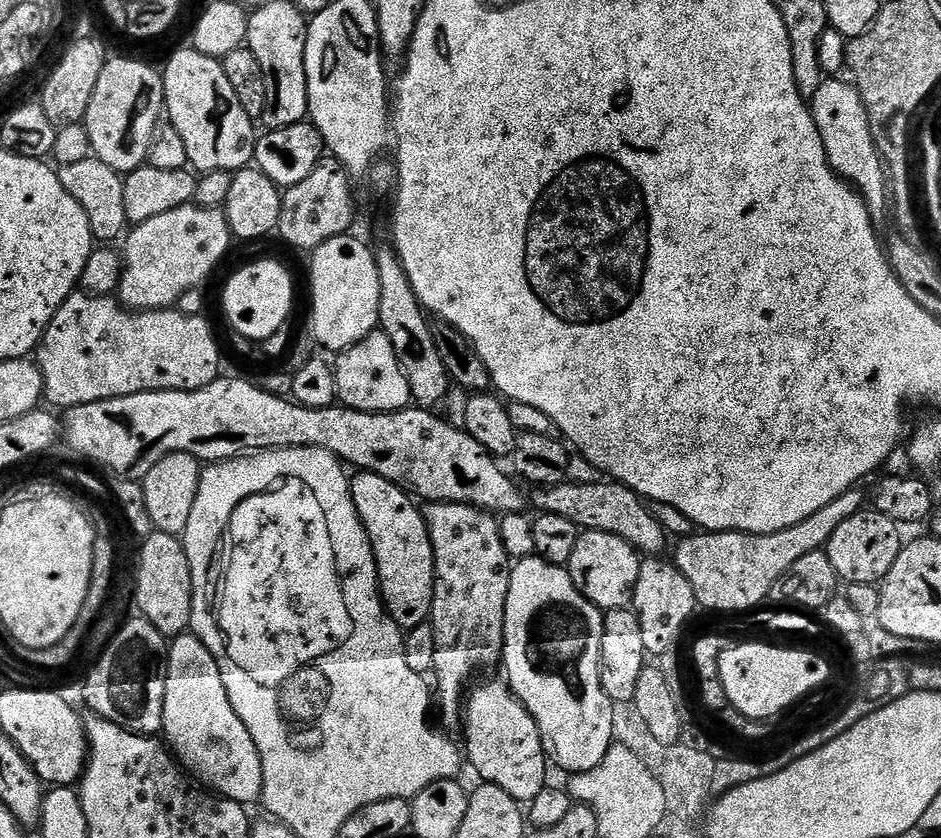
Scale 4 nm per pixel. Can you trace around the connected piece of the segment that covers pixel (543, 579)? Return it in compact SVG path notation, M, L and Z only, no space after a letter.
M535 554L512 564L502 657L502 668L508 671L506 683L534 718L547 759L571 774L594 770L614 745L613 702L602 690L600 677L603 625L604 612L577 590L567 567L546 562Z

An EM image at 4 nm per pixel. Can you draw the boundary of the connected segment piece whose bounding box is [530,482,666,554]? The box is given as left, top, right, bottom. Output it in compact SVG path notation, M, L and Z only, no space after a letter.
M605 482L603 484L556 484L553 488L542 488L531 493L530 504L540 512L562 514L581 530L605 532L622 538L640 554L660 554L666 541L664 528L654 518L651 507L643 496L630 490L624 484Z

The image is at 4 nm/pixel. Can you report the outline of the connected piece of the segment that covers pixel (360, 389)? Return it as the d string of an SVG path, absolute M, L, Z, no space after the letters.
M379 330L371 332L354 346L335 357L336 394L339 403L346 408L359 412L399 412L409 407L412 391L398 366L398 354L394 354L394 345L390 338Z

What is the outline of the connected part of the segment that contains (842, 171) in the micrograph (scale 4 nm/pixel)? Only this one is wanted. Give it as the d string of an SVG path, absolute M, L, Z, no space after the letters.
M825 78L822 86L818 86L818 94L810 97L810 107L829 166L860 193L873 221L880 222L884 211L890 208L890 180L872 137L862 94L847 79Z

